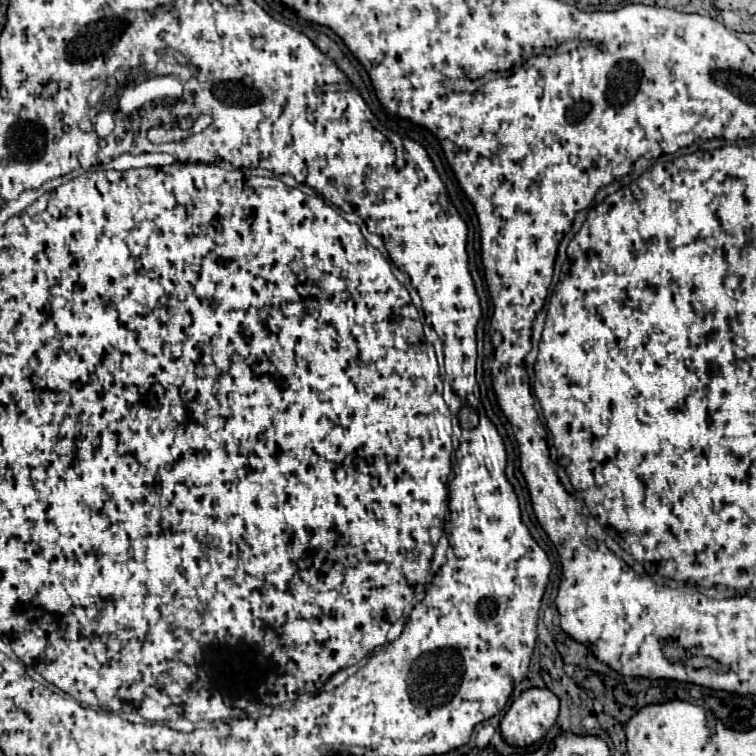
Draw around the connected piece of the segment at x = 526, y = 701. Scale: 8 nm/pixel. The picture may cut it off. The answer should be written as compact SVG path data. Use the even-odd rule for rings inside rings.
M548 688L524 690L500 722L502 738L522 748L538 742L556 722L558 704L558 696Z

